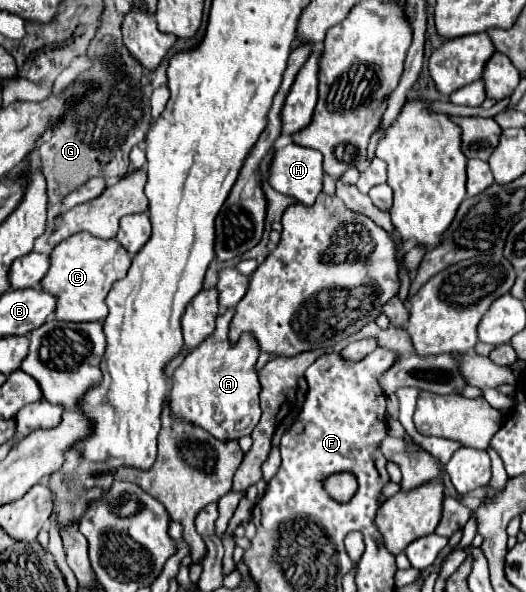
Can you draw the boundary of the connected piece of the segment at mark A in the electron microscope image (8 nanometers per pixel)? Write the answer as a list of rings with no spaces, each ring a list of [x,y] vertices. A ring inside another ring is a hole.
[[[226,310],[216,318],[216,330],[198,348],[194,348],[186,360],[172,374],[170,392],[170,416],[174,420],[190,422],[210,432],[222,442],[248,436],[260,420],[260,382],[254,372],[254,364],[260,356],[258,344],[250,334],[244,334],[236,346],[230,346],[228,326],[234,310]]]

